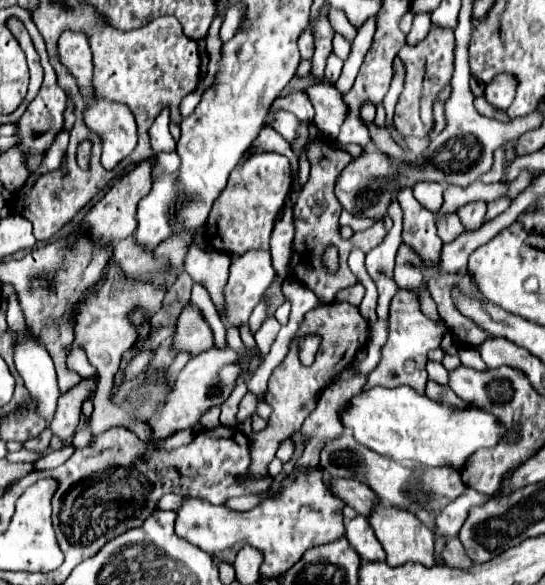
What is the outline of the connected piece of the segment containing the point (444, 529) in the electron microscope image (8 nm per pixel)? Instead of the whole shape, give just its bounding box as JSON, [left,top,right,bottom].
[436,488,494,562]

